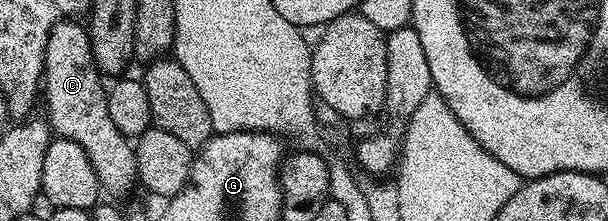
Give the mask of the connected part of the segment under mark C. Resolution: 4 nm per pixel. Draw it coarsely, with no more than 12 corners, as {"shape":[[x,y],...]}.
{"shape":[[57,23],[42,88],[55,137],[89,155],[104,194],[137,185],[135,146],[109,119],[91,35]]}

